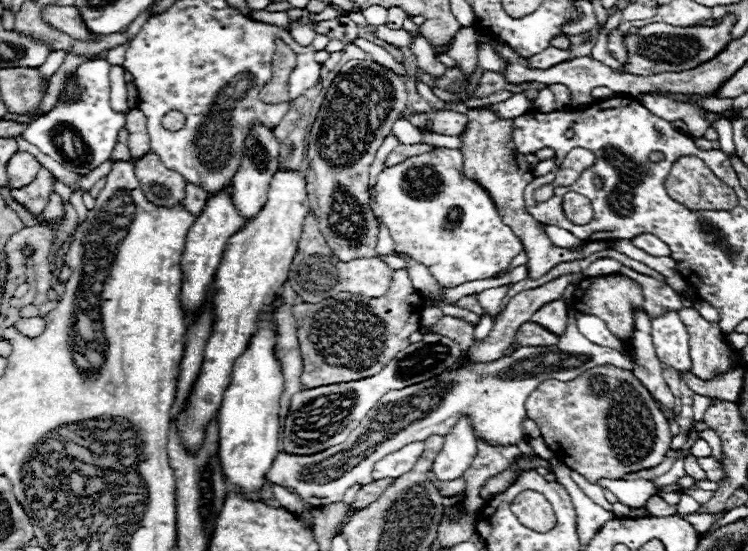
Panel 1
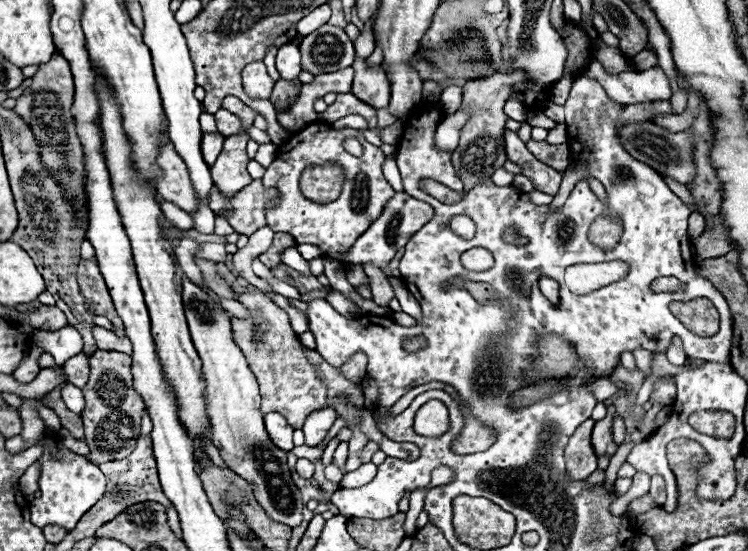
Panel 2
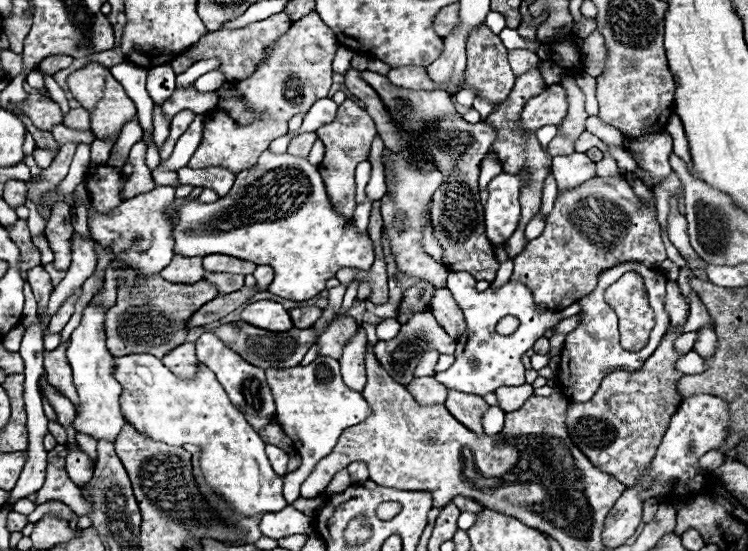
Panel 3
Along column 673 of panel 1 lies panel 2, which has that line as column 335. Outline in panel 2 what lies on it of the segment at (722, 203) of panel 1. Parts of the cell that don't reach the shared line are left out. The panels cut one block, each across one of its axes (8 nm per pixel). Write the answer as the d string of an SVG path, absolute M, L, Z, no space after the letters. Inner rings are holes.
M334 164L308 166L302 172L300 188L306 198L326 204L326 200L334 200L334 196L338 196L338 192L342 190L342 180L342 170Z

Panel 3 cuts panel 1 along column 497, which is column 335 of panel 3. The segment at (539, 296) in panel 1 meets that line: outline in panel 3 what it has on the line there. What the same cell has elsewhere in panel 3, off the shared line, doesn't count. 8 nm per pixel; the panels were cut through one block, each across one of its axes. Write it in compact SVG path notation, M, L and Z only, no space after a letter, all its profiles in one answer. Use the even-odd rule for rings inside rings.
M350 316L334 318L330 328L326 328L326 332L316 342L320 346L320 356L330 356L340 360L342 348L354 338L356 330L358 330L358 324Z

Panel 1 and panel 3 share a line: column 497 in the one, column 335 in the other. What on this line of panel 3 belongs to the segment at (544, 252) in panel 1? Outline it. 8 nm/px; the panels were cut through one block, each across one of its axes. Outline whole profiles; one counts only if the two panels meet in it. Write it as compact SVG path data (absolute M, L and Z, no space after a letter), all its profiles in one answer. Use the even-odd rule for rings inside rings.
M344 100L338 106L338 114L330 124L324 124L318 128L318 138L326 146L326 156L320 164L322 178L326 180L326 188L330 188L330 200L334 200L334 208L342 212L344 216L352 216L356 208L356 180L354 170L358 162L368 158L370 142L376 136L376 128L372 118L352 100Z

